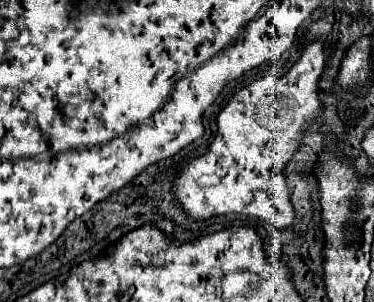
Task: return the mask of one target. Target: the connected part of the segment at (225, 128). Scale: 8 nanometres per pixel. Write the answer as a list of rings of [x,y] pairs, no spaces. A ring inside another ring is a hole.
[[[316,40],[288,74],[282,78],[266,74],[232,96],[218,114],[218,136],[210,144],[210,150],[186,164],[182,176],[176,180],[176,198],[188,216],[206,220],[232,212],[264,218],[276,230],[292,224],[294,210],[282,172],[298,150],[306,124],[310,124],[322,108],[318,100],[318,78],[322,68],[322,40]]]

